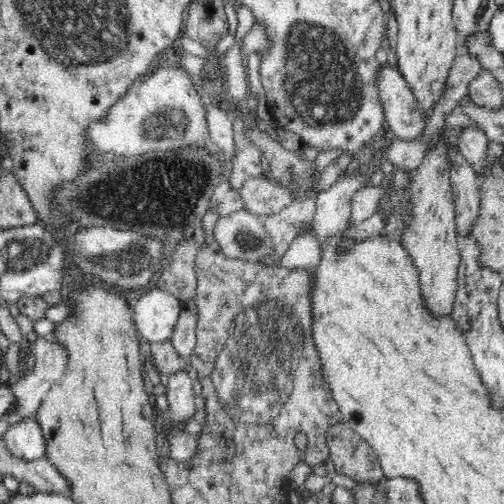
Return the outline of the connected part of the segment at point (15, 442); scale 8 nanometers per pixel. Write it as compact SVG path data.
M36 414L12 424L4 432L3 440L10 453L25 461L33 461L46 454L46 438L36 420Z

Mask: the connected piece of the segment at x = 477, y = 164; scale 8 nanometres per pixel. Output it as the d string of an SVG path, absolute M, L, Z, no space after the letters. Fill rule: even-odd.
M460 128L458 151L468 161L472 171L479 177L489 166L492 158L486 154L489 139L480 128Z

